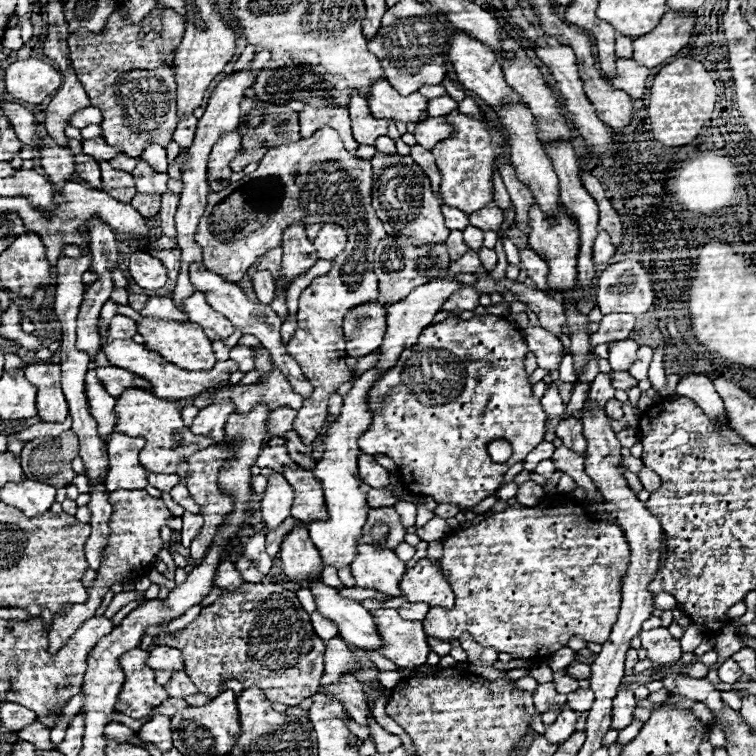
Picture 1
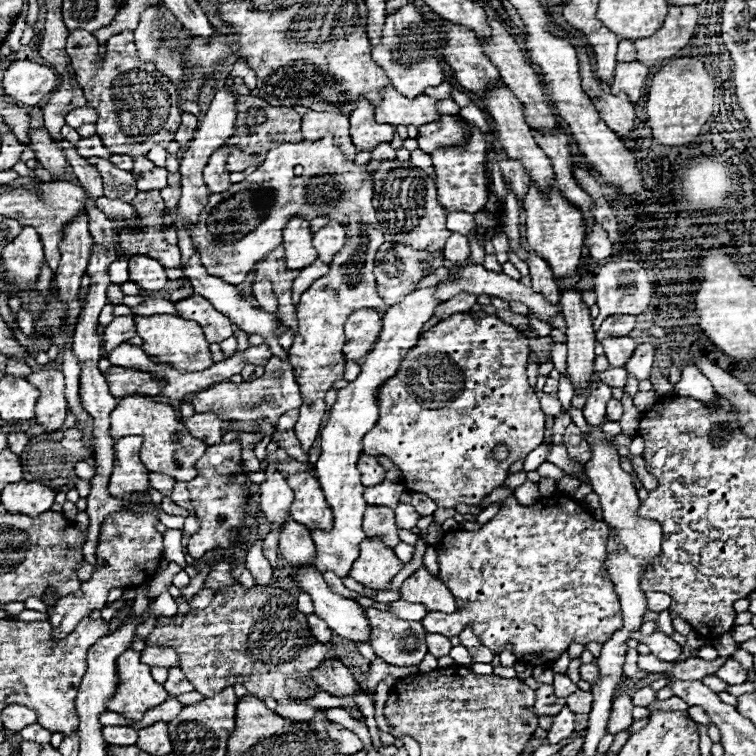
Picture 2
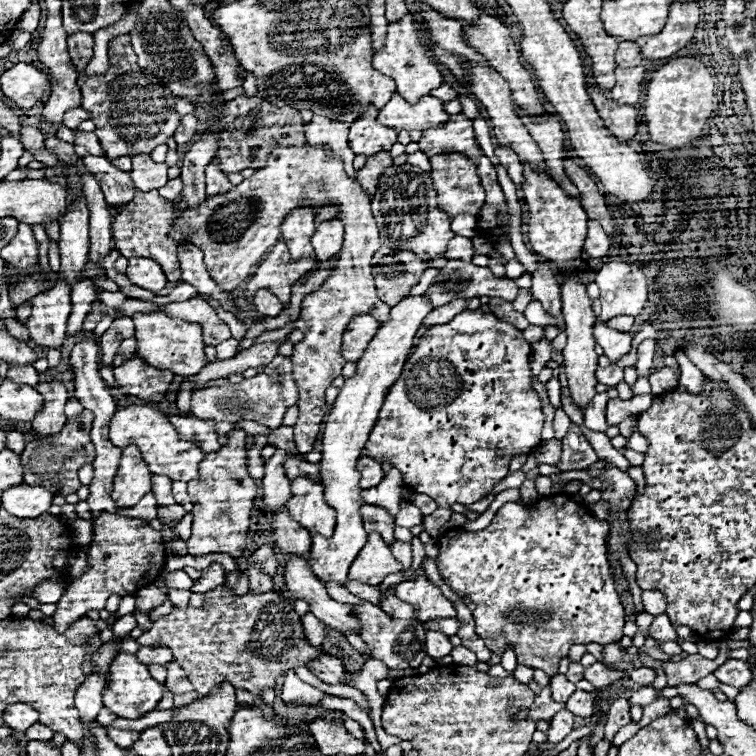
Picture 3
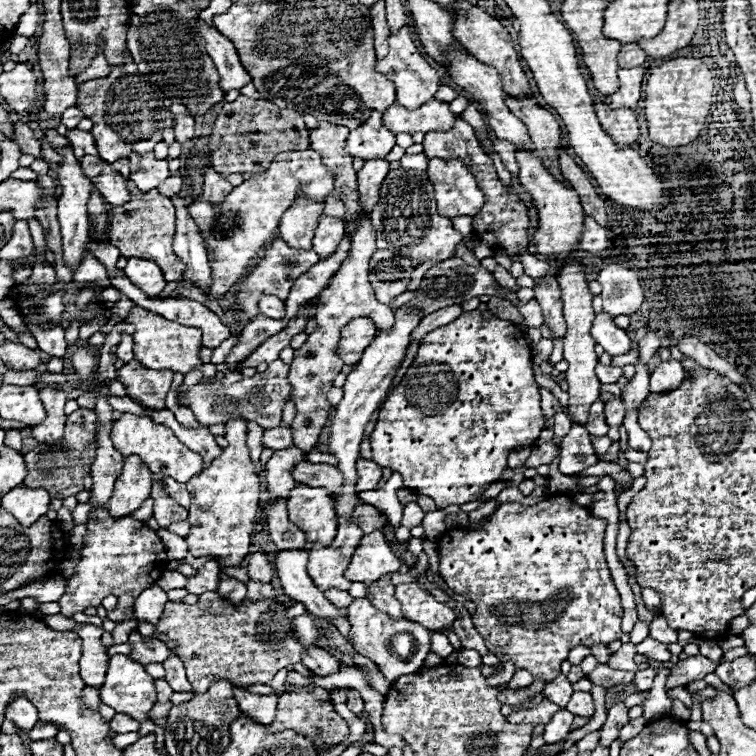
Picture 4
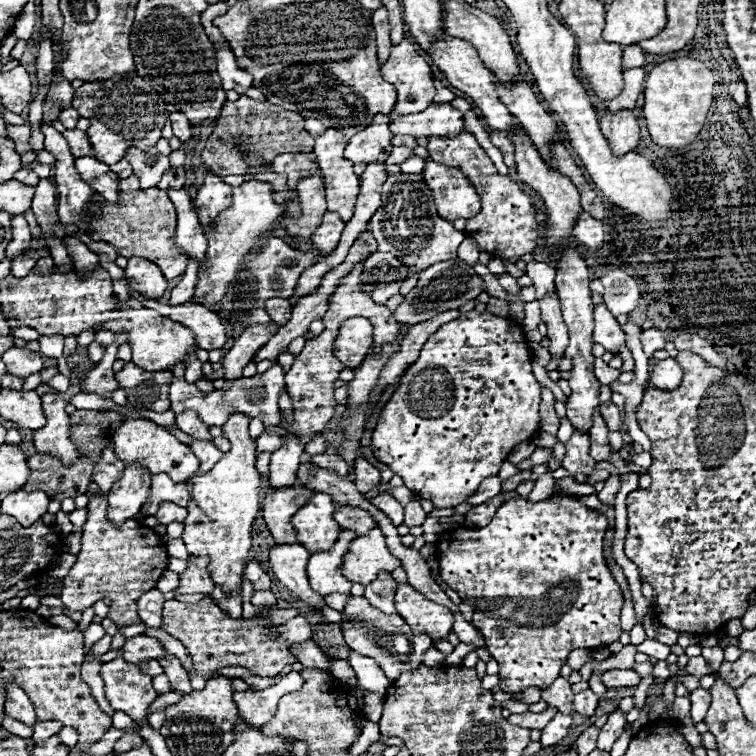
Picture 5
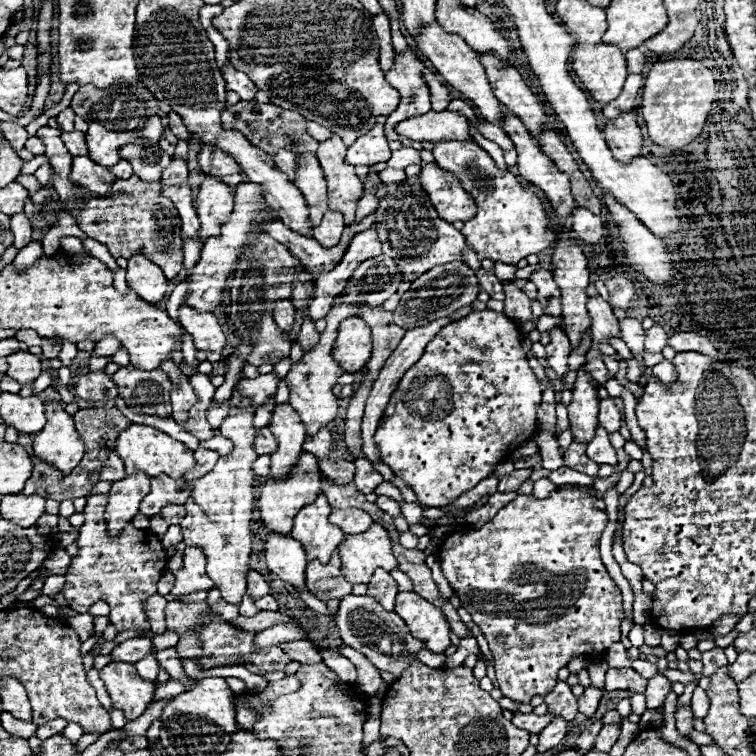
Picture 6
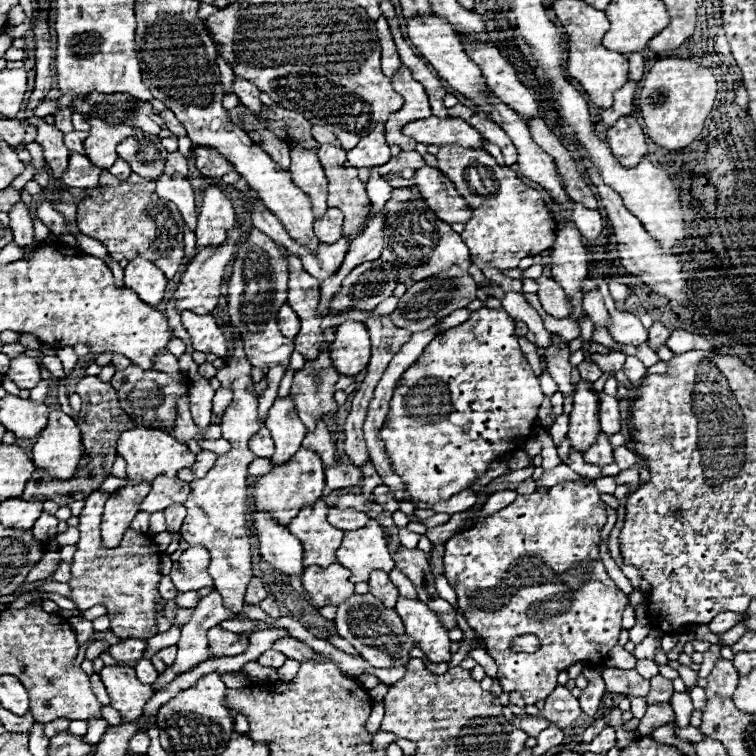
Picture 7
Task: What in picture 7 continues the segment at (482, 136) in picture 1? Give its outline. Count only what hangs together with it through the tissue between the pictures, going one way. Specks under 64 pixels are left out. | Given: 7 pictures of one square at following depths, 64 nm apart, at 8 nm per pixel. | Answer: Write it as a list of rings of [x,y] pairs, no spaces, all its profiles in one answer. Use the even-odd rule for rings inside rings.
[[[422,166],[416,170],[414,182],[418,190],[422,192],[422,198],[428,202],[428,206],[438,214],[440,220],[454,224],[454,222],[466,222],[472,216],[472,208],[466,204],[466,200],[456,192],[450,178],[446,178],[444,172],[432,166]]]

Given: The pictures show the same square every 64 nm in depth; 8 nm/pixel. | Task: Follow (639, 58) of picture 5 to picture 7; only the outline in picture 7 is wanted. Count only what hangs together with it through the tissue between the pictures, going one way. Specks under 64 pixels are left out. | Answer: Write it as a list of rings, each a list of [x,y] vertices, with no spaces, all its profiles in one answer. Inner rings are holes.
[[[634,52],[634,54],[628,54],[628,62],[630,62],[630,80],[640,80],[642,74],[644,74],[644,58],[640,52]]]

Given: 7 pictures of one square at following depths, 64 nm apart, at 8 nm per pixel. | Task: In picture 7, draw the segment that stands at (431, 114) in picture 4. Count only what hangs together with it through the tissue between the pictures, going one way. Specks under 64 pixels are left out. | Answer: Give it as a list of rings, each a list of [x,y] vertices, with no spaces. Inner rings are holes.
[[[428,116],[406,124],[402,132],[422,144],[436,144],[436,146],[458,144],[464,148],[482,148],[482,136],[462,118]]]

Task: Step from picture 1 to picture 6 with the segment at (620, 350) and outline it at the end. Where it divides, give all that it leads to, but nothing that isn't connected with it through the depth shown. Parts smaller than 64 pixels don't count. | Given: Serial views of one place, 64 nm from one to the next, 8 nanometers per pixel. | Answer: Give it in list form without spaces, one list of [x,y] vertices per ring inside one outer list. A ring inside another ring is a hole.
[[[590,298],[588,312],[592,316],[592,342],[608,344],[610,338],[620,338],[618,320],[606,300]]]

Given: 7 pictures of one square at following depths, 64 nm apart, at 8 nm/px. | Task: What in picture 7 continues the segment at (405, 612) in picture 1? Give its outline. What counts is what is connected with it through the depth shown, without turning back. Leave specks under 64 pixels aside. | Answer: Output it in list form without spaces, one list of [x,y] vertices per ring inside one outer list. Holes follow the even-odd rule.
[[[374,570],[368,584],[370,584],[370,594],[372,596],[380,598],[386,604],[386,608],[394,608],[400,594],[398,594],[398,588],[392,584],[392,580],[388,578],[386,572]]]

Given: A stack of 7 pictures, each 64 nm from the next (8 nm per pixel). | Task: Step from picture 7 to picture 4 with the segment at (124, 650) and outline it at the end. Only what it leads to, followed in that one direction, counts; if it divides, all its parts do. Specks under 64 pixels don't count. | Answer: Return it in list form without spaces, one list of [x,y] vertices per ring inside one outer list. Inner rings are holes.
[[[138,630],[130,632],[130,644],[132,644],[130,658],[140,664],[152,664],[152,662],[162,664],[164,660],[168,660],[172,656],[164,642],[160,642],[160,640],[146,640],[144,642]]]

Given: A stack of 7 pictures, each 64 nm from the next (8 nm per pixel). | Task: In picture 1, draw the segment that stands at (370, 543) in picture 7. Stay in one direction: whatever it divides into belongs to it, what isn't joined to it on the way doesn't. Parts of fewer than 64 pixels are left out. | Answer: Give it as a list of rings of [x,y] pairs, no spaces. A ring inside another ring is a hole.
[[[358,544],[356,558],[350,566],[358,588],[370,588],[386,596],[402,596],[400,578],[406,572],[406,566],[392,550]]]

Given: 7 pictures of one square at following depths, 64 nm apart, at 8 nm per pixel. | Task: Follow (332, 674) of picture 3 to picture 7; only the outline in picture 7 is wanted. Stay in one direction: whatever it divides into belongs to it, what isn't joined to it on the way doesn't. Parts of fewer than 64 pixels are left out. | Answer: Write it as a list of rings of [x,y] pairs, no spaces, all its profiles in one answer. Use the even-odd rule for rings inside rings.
[[[294,638],[276,640],[272,648],[278,650],[278,652],[282,652],[286,658],[298,660],[298,662],[302,662],[302,660],[314,660],[314,656],[316,656],[316,652],[308,644],[304,644],[300,640],[294,640]]]

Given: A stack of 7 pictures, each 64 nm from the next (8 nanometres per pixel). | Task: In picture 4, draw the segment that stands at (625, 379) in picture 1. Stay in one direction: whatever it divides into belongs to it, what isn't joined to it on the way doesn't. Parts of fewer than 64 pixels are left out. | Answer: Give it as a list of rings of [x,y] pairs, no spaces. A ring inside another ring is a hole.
[[[598,364],[598,366],[596,366],[596,376],[598,376],[598,380],[600,380],[602,384],[614,384],[614,382],[618,382],[618,378],[622,376],[622,368]]]

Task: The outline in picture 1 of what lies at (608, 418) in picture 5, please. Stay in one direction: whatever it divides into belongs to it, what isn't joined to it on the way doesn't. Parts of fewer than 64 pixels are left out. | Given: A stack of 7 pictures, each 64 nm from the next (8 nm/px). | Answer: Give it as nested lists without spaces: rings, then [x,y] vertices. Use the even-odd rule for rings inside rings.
[[[610,398],[610,400],[606,402],[604,410],[606,410],[606,416],[608,416],[610,420],[618,420],[618,418],[622,418],[622,402],[618,402],[616,398]]]

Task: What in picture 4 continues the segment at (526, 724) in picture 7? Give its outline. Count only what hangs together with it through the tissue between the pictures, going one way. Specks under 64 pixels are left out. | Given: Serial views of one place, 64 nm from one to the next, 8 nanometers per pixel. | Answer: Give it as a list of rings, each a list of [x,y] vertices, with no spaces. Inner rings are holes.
[[[542,700],[540,704],[536,704],[534,708],[530,708],[530,710],[520,710],[520,712],[512,712],[510,716],[508,716],[508,720],[510,722],[518,722],[518,724],[532,724],[532,726],[536,726],[536,724],[548,724],[548,720],[550,720],[550,716],[554,716],[554,712],[558,712],[560,708],[558,708],[558,704],[552,704],[550,700]]]

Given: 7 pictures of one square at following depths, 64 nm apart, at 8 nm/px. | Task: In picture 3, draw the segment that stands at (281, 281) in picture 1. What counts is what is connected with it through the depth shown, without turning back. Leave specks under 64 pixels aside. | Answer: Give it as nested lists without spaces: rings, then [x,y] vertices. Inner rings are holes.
[[[296,208],[282,222],[282,240],[288,244],[290,258],[302,260],[306,256],[314,256],[314,248],[310,244],[310,236],[314,236],[314,216],[316,212],[306,208]]]

